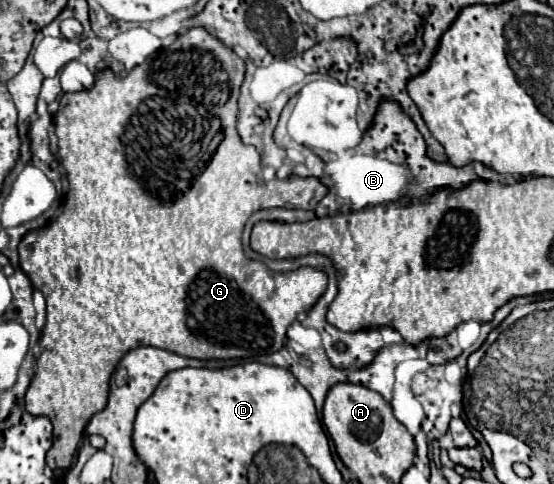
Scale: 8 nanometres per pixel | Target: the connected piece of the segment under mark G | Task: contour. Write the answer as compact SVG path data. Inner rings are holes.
M193 27L187 33L181 33L169 49L161 49L147 57L143 65L137 65L125 77L119 77L109 67L101 69L95 75L95 85L77 93L63 93L59 99L59 111L55 115L55 133L59 139L57 157L67 171L69 189L65 195L63 213L45 227L29 231L19 243L19 261L21 269L31 279L33 287L39 289L47 299L47 321L41 331L41 347L45 347L37 359L37 371L31 379L31 385L25 395L25 409L31 415L45 415L53 423L55 441L49 449L49 467L67 467L77 451L83 429L89 419L103 411L109 397L109 379L115 371L115 365L121 357L139 345L151 345L167 349L185 357L195 359L255 359L257 355L275 353L285 343L287 327L307 311L327 289L327 273L315 267L299 267L289 273L271 271L261 261L252 260L245 255L241 245L241 231L253 211L261 209L261 197L265 195L267 181L263 179L261 157L253 145L243 145L237 131L237 99L239 89L245 79L243 59L223 41L211 37L207 29Z

